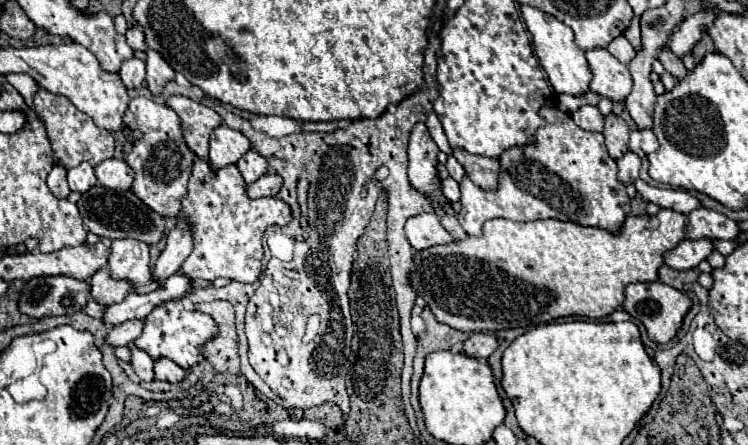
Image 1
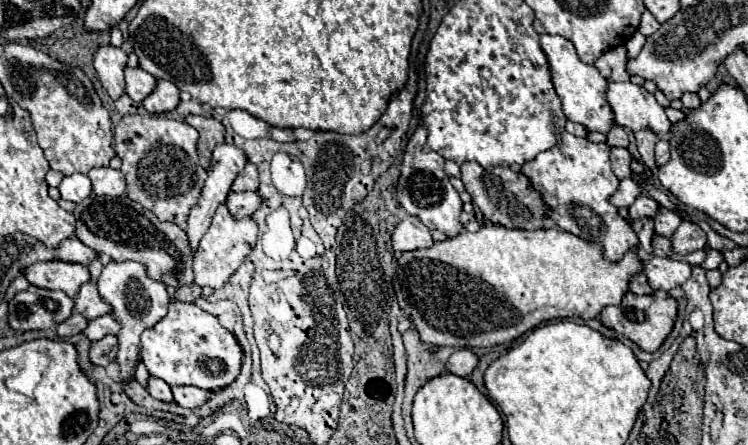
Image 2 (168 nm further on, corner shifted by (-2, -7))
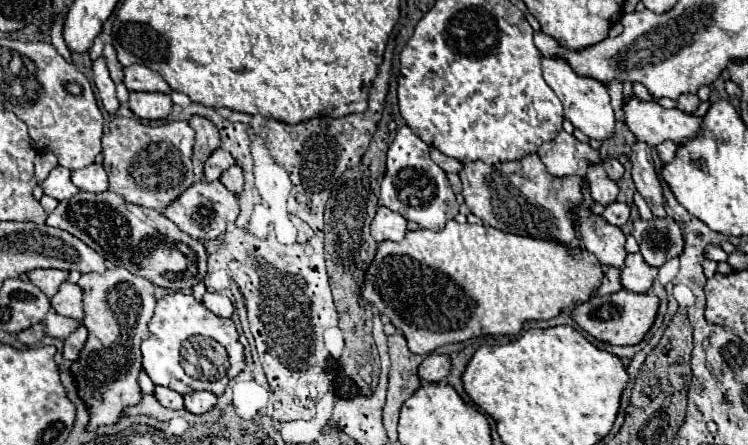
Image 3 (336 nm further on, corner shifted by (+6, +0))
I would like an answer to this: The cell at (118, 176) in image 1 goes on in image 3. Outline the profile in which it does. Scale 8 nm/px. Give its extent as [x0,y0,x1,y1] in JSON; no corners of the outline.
[72,164,108,192]

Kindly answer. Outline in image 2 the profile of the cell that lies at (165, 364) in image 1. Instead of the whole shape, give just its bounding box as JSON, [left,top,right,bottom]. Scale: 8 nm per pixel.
[172,387,210,409]

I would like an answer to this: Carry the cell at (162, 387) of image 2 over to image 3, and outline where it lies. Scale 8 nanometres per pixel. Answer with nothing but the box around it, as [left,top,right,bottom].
[154,386,184,410]

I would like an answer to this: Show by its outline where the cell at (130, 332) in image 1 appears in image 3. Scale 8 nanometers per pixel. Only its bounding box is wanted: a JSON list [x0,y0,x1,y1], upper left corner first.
[62,326,88,360]

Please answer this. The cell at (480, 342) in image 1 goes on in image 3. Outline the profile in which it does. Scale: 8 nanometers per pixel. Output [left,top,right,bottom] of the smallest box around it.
[418,352,452,382]

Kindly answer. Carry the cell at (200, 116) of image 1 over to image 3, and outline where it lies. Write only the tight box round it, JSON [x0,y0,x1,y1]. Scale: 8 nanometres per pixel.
[188,116,220,178]

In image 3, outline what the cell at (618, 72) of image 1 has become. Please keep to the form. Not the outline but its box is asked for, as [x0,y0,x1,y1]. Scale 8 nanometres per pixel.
[622,94,702,146]

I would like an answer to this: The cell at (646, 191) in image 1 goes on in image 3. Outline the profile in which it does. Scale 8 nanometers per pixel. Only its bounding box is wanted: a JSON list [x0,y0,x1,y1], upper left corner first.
[602,202,630,226]

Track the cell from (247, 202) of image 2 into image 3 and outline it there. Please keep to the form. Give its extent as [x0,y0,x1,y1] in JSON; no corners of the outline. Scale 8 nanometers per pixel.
[164,180,240,240]

